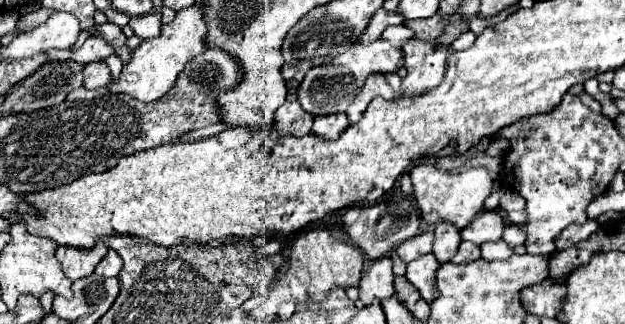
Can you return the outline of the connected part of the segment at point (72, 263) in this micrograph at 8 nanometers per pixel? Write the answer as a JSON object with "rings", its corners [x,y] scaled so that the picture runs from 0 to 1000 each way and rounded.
{"rings":[[[165,744],[152,750],[152,762],[146,769],[114,769],[107,756],[98,756],[91,769],[91,799],[98,806],[101,818],[101,836],[104,849],[120,867],[120,861],[130,861],[130,855],[139,855],[152,836],[155,812],[171,787],[171,762]]]}

